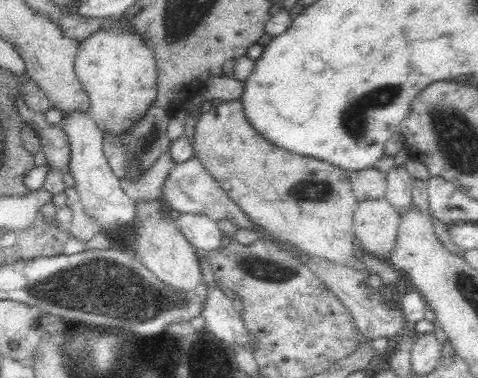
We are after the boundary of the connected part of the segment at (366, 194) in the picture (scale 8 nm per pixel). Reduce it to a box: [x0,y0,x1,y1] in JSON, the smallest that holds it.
[349,168,386,201]

